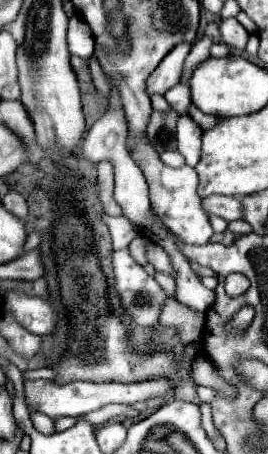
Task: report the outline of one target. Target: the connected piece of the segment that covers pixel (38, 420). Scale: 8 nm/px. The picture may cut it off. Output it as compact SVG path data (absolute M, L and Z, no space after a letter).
M33 413L31 415L31 421L33 421L33 427L39 429L43 435L53 435L55 433L55 425L53 425L53 419L49 419L47 415L41 415L41 413Z

